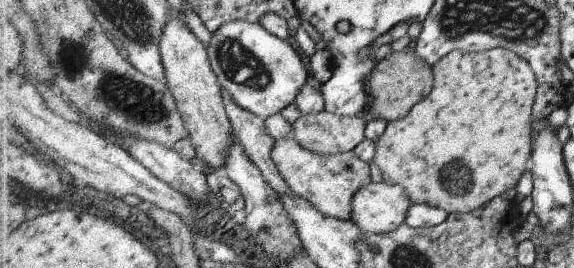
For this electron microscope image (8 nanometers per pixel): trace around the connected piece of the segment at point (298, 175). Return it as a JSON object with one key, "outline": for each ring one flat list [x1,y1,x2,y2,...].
{"outline":[[290,135,275,141,271,156,292,194,311,202,321,213,339,221,351,219,354,197,360,189,371,183,370,164,359,159,353,150,327,155,314,153,299,145]]}

